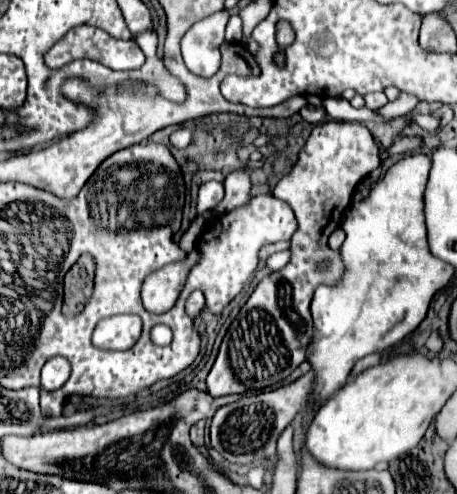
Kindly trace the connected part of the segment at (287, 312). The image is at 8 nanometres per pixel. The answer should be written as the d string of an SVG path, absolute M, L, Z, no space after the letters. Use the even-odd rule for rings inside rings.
M329 120L313 128L297 164L273 190L275 198L293 208L299 222L297 236L291 240L293 258L281 272L271 272L257 284L255 292L229 326L225 342L221 344L217 360L207 376L207 392L211 396L265 390L285 380L307 360L307 348L313 340L313 322L309 314L313 292L319 284L339 282L345 274L341 252L327 246L323 228L335 206L349 206L357 184L379 164L379 148L365 124ZM323 260L331 262L331 268L325 272L317 268Z

